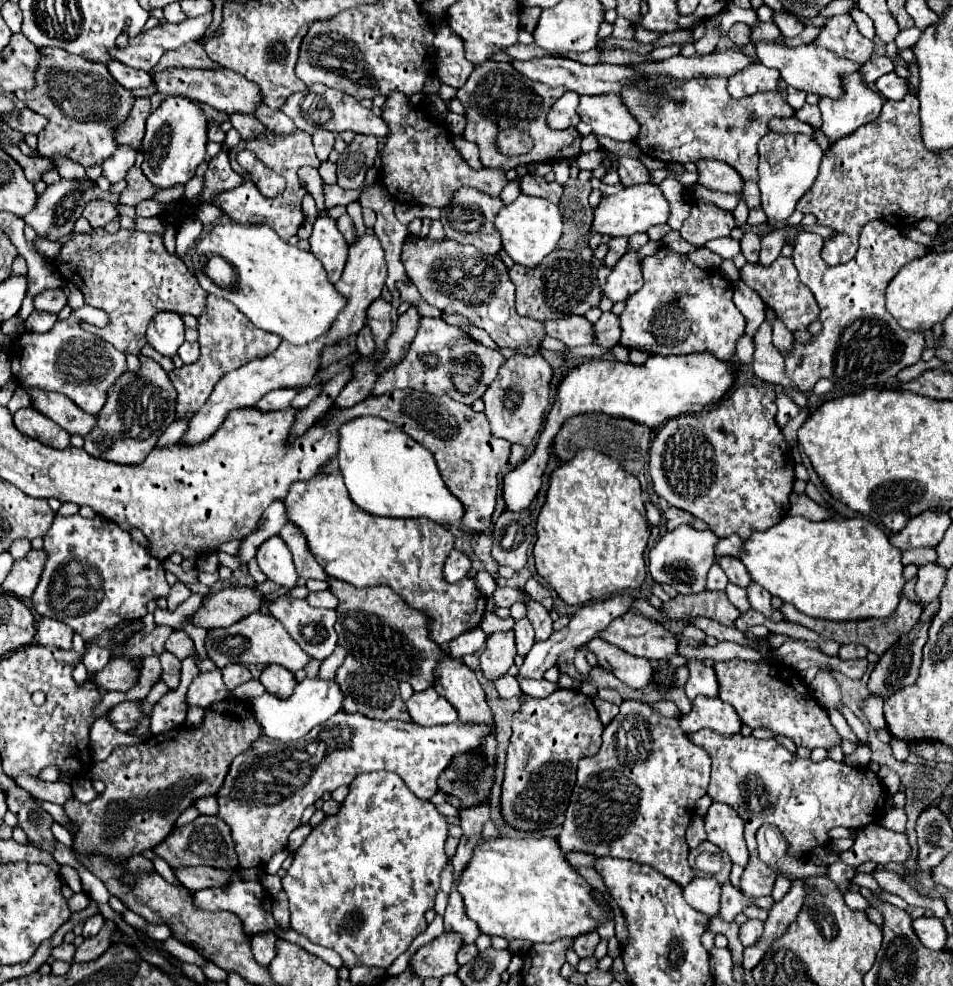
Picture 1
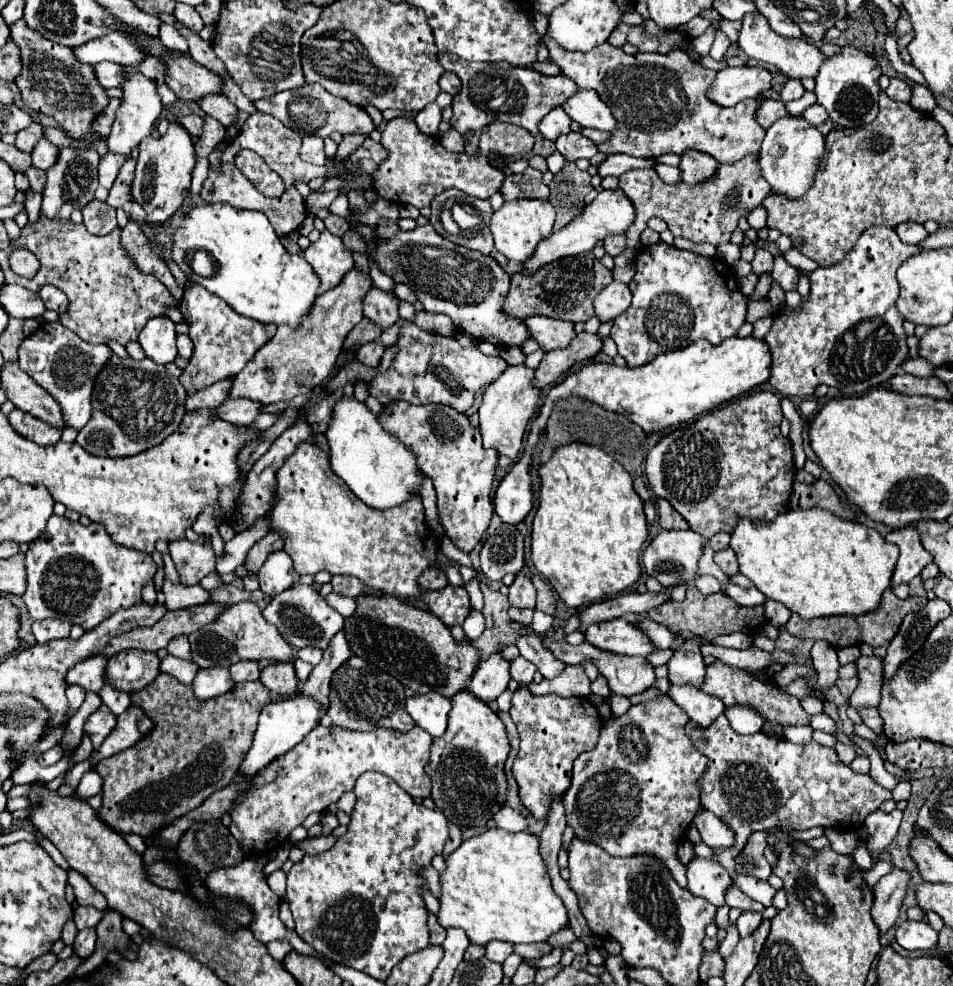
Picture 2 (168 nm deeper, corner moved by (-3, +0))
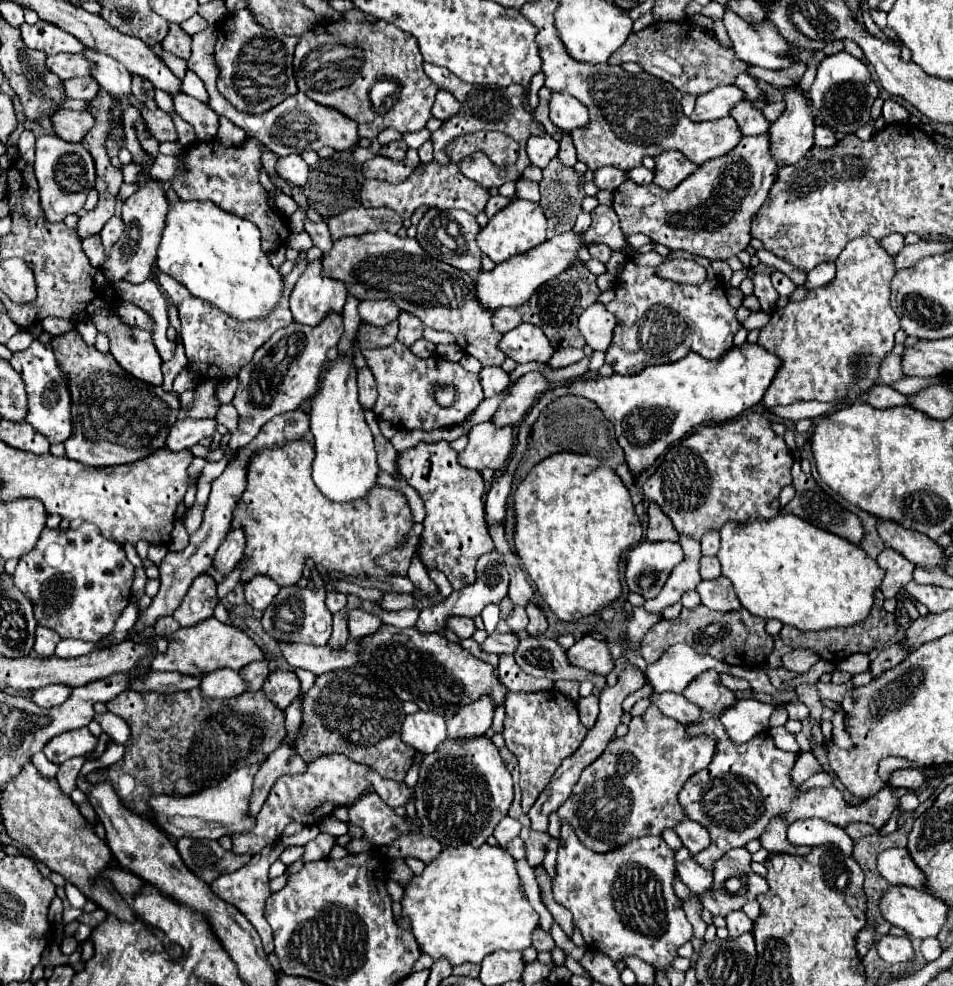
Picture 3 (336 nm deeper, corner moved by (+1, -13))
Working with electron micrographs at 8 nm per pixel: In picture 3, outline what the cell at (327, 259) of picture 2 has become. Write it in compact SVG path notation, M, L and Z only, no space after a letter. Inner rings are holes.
M312 262L298 278L290 294L292 318L306 326L318 326L328 314L342 314L346 304L346 286L322 278L322 266Z

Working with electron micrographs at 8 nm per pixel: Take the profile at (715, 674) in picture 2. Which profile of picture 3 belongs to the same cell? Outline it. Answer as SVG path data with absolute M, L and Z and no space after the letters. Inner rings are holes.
M706 670L706 672L698 674L694 678L694 682L690 682L690 686L686 686L682 696L712 714L720 714L736 702L734 692L728 690L724 684L720 684L716 670Z

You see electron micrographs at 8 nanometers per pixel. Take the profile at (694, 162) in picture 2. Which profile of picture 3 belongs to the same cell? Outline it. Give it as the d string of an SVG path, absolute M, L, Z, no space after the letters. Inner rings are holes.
M666 150L658 156L654 156L654 162L656 162L654 184L658 184L660 188L666 188L666 190L672 190L674 186L678 186L678 182L688 178L698 168L686 156L682 156L680 152L674 152L674 150Z

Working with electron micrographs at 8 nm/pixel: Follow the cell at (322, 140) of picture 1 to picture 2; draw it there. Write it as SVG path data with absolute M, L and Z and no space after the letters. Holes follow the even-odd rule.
M310 135L302 141L302 157L304 161L310 161L314 165L326 165L326 153L324 153L324 139Z

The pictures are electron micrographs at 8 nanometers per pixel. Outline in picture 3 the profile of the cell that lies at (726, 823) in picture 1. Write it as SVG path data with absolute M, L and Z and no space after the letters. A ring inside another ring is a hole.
M688 818L678 822L678 826L674 826L674 832L680 836L682 844L690 850L690 854L698 854L700 850L704 850L710 844L708 830L704 826L700 826L698 822L692 822Z

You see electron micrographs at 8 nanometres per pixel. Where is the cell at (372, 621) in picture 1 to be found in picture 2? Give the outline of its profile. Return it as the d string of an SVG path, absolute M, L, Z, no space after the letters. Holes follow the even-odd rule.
M358 595L356 597L356 613L344 619L344 635L354 655L362 657L364 661L376 665L378 669L396 677L404 687L414 689L416 693L442 693L444 697L456 695L460 689L468 685L468 679L478 665L478 653L470 643L458 643L452 635L448 635L448 627L430 611L418 609L410 603L404 603L390 595Z

